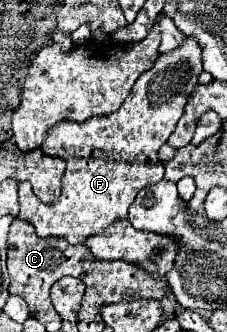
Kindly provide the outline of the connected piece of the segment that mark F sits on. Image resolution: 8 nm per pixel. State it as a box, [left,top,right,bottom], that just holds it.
[18,37,202,245]

